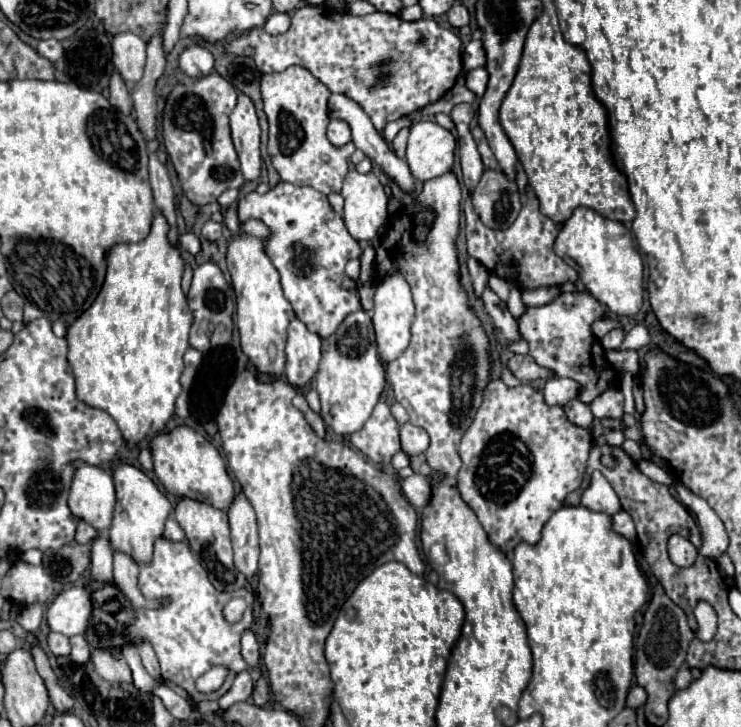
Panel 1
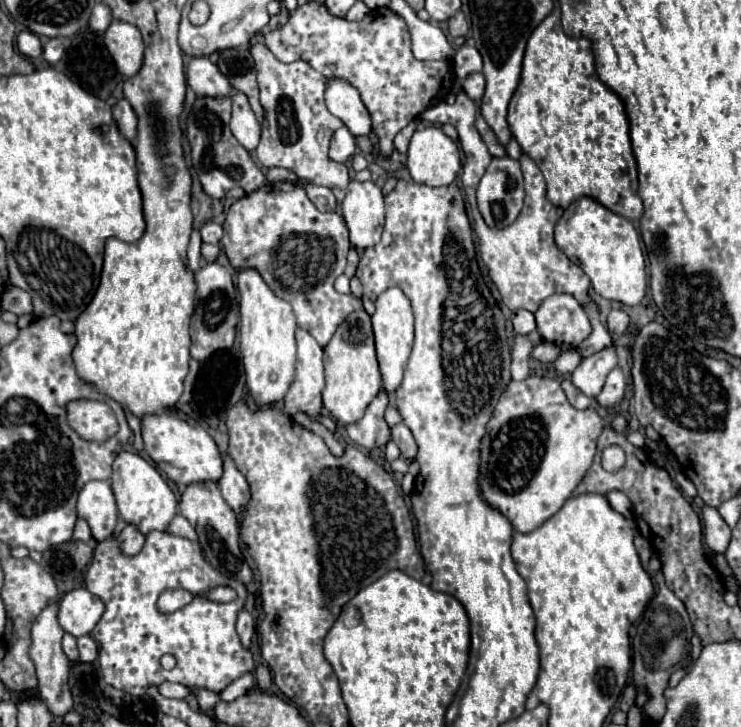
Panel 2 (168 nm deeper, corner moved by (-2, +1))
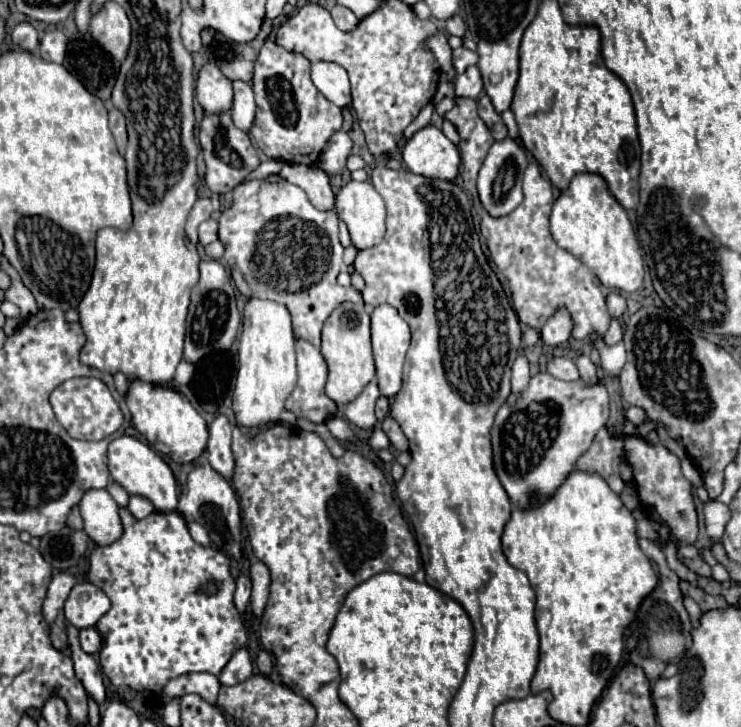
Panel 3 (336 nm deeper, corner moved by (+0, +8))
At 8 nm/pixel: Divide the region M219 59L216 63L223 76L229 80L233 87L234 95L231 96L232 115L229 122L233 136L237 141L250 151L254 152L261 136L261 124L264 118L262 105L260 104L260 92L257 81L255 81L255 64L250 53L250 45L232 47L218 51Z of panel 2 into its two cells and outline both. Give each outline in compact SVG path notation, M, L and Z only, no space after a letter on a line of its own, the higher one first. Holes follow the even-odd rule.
M250 45L232 47L218 51L216 63L223 76L229 80L234 91L247 97L258 122L262 122L264 112L260 104L260 92L255 81L255 64L250 53Z
M240 91L231 96L232 115L229 122L233 136L250 151L254 152L261 136L261 124L249 104L247 97Z

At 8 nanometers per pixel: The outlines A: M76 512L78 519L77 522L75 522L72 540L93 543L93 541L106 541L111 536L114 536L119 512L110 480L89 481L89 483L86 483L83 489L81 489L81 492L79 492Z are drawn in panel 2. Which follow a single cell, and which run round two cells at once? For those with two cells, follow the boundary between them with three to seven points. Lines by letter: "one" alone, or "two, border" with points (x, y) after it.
A: two, border (78, 518), (81, 517), (87, 523), (90, 535), (94, 540)

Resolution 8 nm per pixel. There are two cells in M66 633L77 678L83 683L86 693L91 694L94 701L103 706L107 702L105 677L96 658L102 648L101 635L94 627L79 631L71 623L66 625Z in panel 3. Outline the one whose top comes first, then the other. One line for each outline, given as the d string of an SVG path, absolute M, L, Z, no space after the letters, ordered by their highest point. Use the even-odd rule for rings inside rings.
M71 623L66 625L66 633L68 636L68 645L70 646L70 658L73 661L74 671L77 678L83 683L86 693L91 694L94 701L103 706L106 699L106 686L104 685L104 675L100 671L100 664L96 656L87 654L82 650L79 643L78 628Z
M94 627L80 630L79 643L82 650L94 656L97 656L98 651L102 648L101 635Z

